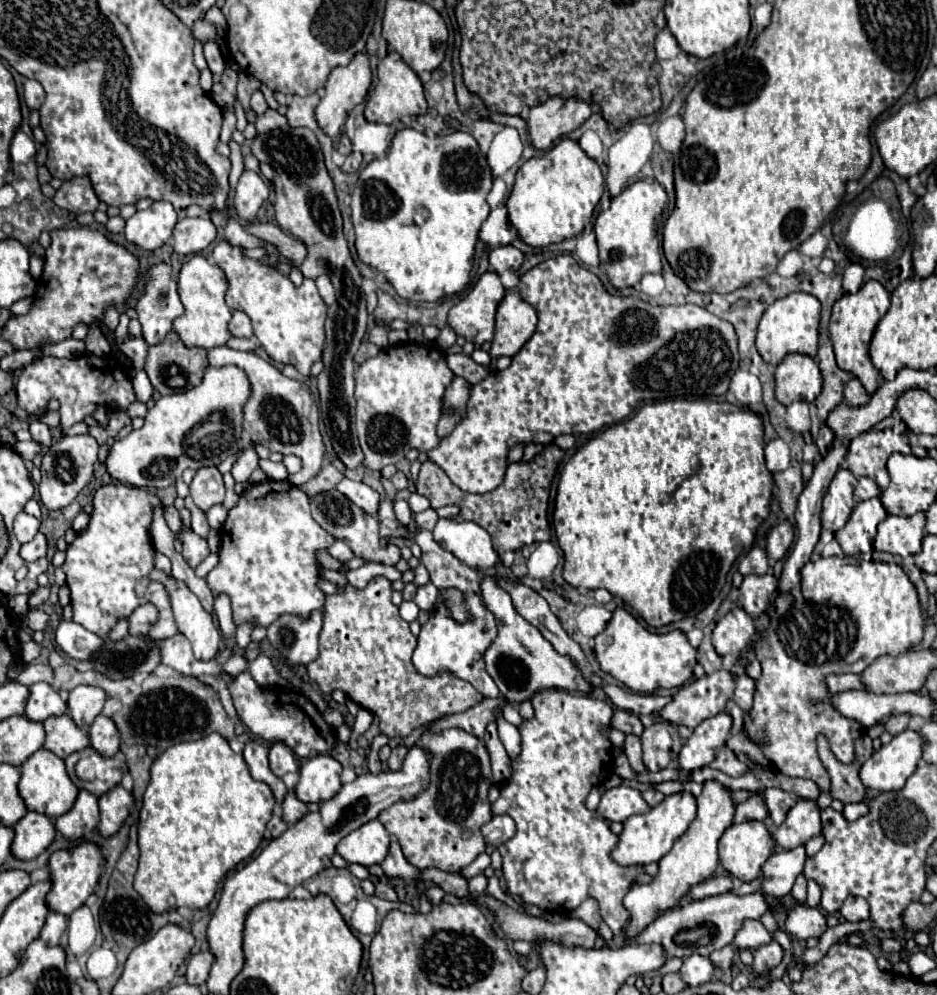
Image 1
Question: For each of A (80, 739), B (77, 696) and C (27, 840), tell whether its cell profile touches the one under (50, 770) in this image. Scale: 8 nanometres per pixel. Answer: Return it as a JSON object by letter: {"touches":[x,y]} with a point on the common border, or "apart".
{"A":{"touches":[53,753]},"B":"apart","C":{"touches":[41,814]}}

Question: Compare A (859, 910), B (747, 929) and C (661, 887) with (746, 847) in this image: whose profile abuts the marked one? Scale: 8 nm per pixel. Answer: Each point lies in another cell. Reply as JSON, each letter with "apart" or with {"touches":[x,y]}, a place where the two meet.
{"A":"apart","B":"apart","C":{"touches":[717,843]}}

